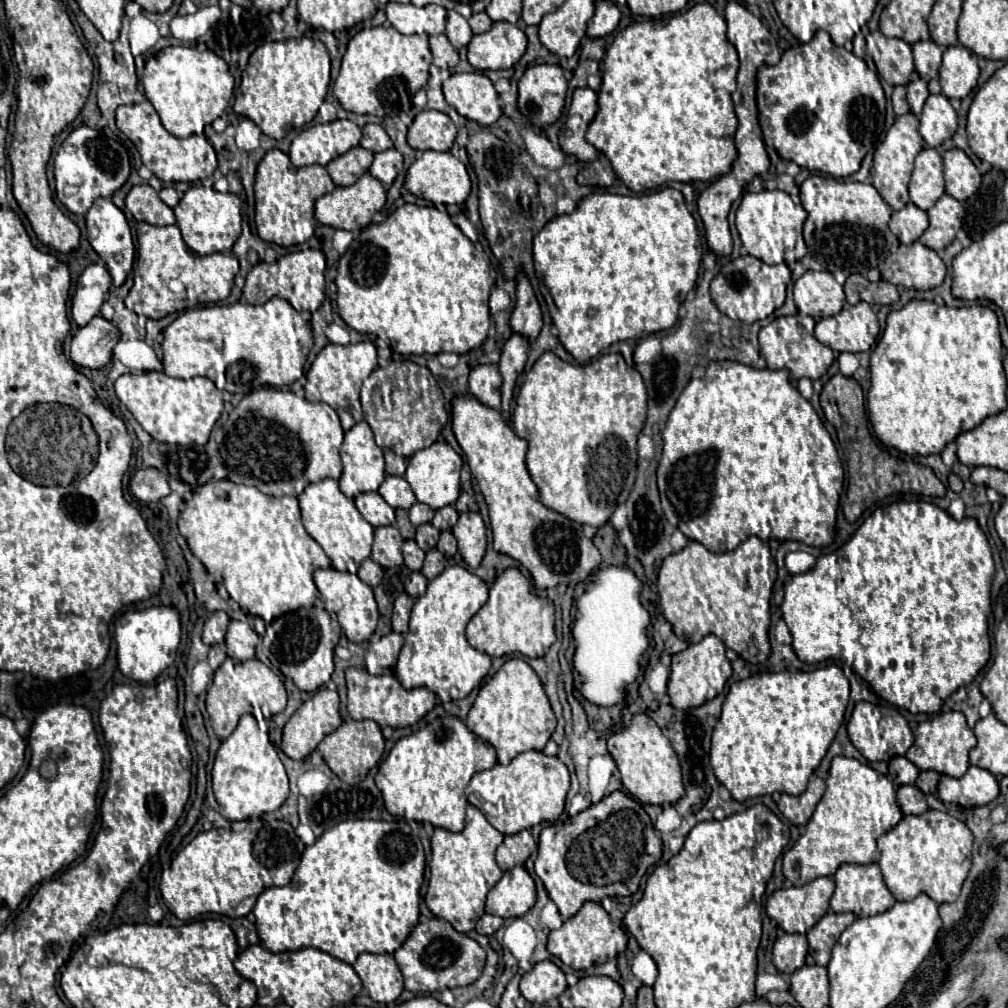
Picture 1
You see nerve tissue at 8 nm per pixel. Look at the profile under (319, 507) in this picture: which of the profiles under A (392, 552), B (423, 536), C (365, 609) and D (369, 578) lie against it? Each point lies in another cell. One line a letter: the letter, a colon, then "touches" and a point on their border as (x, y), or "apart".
A: touches (372, 542)
B: apart
C: touches (342, 571)
D: touches (361, 563)

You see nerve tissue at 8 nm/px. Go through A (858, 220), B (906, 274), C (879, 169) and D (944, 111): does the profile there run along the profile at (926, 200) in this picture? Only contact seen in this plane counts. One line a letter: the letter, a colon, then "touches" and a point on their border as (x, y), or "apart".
A: apart
B: apart
C: touches (912, 172)
D: touches (932, 147)

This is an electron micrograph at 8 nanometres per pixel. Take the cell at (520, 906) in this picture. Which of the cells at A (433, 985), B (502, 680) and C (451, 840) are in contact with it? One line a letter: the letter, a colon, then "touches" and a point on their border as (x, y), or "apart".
A: apart
B: apart
C: touches (488, 892)

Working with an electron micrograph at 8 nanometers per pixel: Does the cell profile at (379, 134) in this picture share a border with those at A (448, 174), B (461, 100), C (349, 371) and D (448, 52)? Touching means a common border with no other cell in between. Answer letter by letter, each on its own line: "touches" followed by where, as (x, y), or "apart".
A: apart
B: apart
C: apart
D: apart

